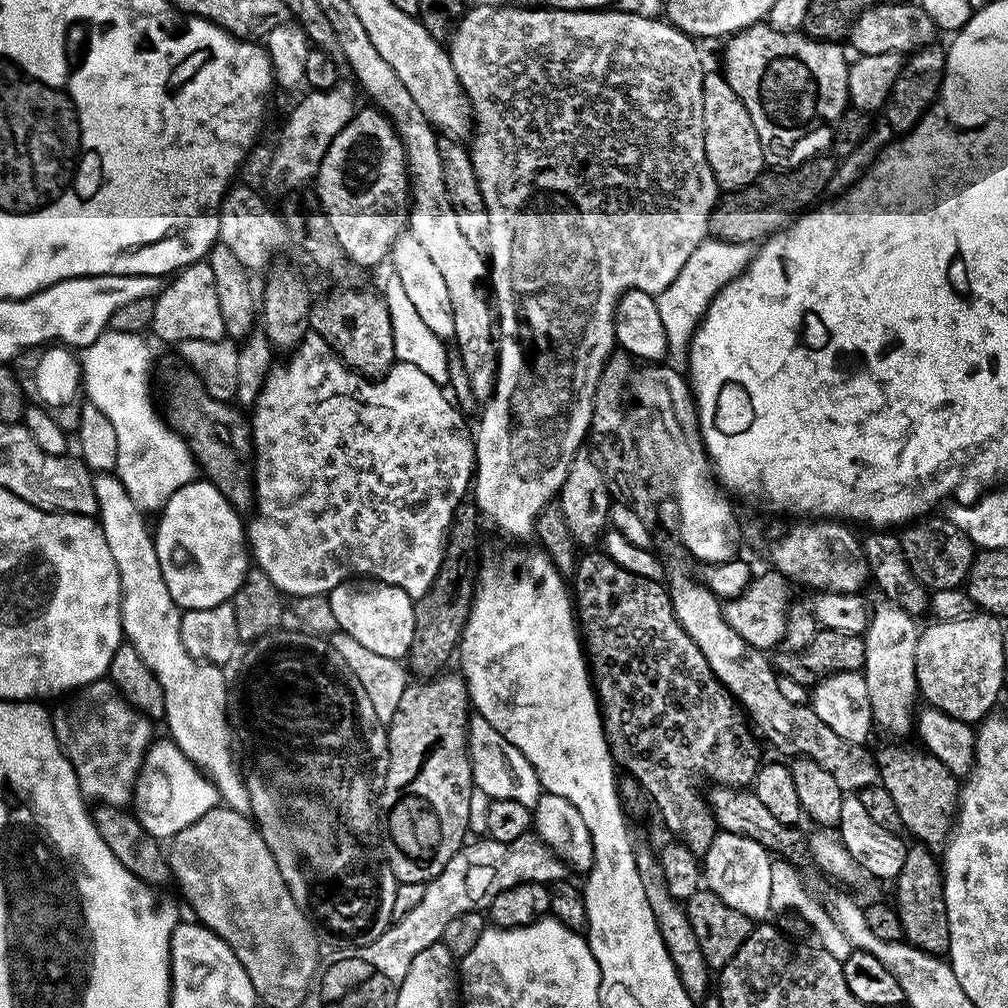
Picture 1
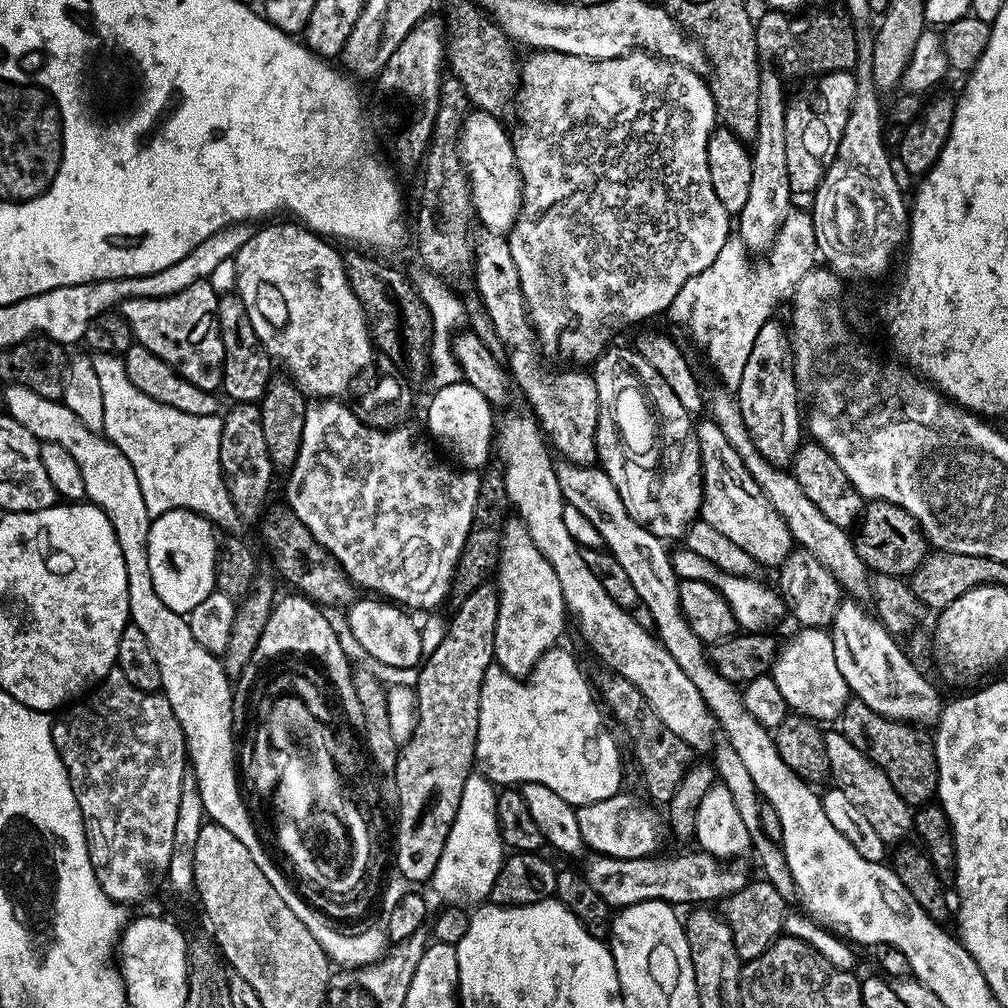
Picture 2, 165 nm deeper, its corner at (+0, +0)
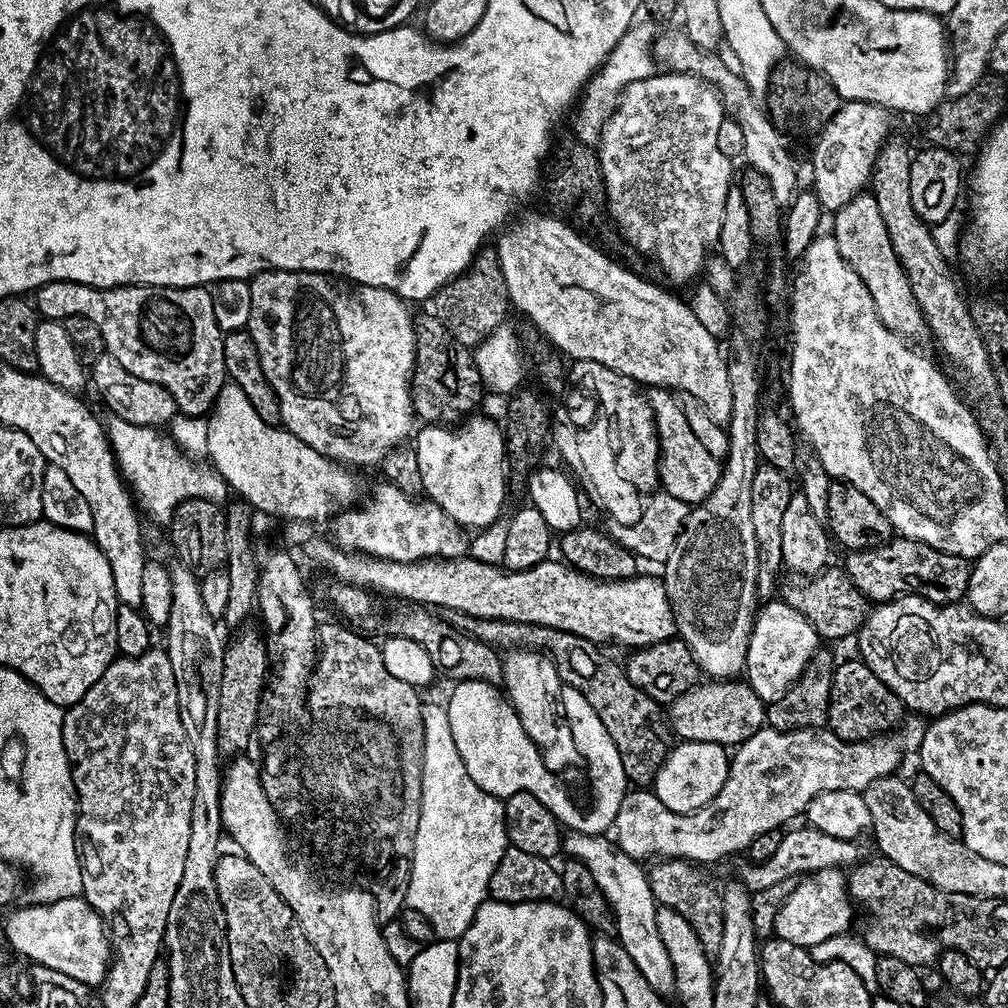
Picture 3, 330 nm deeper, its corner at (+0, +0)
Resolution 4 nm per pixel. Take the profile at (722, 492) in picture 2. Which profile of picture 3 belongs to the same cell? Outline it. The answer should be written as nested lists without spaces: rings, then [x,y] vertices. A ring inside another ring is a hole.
[[[653,387],[647,397],[652,404],[657,438],[660,440],[659,483],[663,491],[689,506],[700,504],[720,480],[721,461],[710,454],[710,450],[702,446],[702,442],[698,442],[694,430],[690,430],[690,422],[686,422],[686,414],[682,414],[679,399],[667,387]]]

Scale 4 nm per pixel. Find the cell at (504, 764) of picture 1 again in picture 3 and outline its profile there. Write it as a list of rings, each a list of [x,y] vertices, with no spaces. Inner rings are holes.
[[[569,831],[563,837],[562,848],[571,859],[580,860],[594,874],[594,882],[606,894],[613,914],[616,915],[615,937],[620,945],[634,958],[634,966],[642,970],[642,978],[658,995],[671,997],[676,991],[676,975],[670,962],[662,936],[658,934],[658,907],[654,894],[648,885],[648,874],[645,865],[639,859],[627,856],[607,835],[591,832]]]

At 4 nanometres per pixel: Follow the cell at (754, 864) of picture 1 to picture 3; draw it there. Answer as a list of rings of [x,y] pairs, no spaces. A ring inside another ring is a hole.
[[[683,741],[676,745],[656,771],[654,791],[670,810],[694,812],[706,807],[721,790],[726,782],[730,756],[724,746],[712,741]]]

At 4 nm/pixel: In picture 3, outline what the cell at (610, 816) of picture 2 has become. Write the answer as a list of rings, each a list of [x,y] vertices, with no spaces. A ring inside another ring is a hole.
[[[910,716],[890,733],[881,733],[870,740],[842,740],[828,728],[803,728],[798,731],[778,731],[763,726],[754,735],[740,744],[729,759],[726,782],[709,802],[694,812],[676,812],[663,805],[655,791],[646,788],[630,790],[624,796],[622,806],[614,823],[615,843],[627,856],[639,860],[646,857],[666,857],[689,860],[695,864],[716,862],[734,852],[747,851],[750,842],[768,830],[785,827],[798,814],[803,815],[809,802],[822,792],[862,792],[878,777],[893,775],[902,760],[902,755],[917,753],[927,725],[918,716]]]

